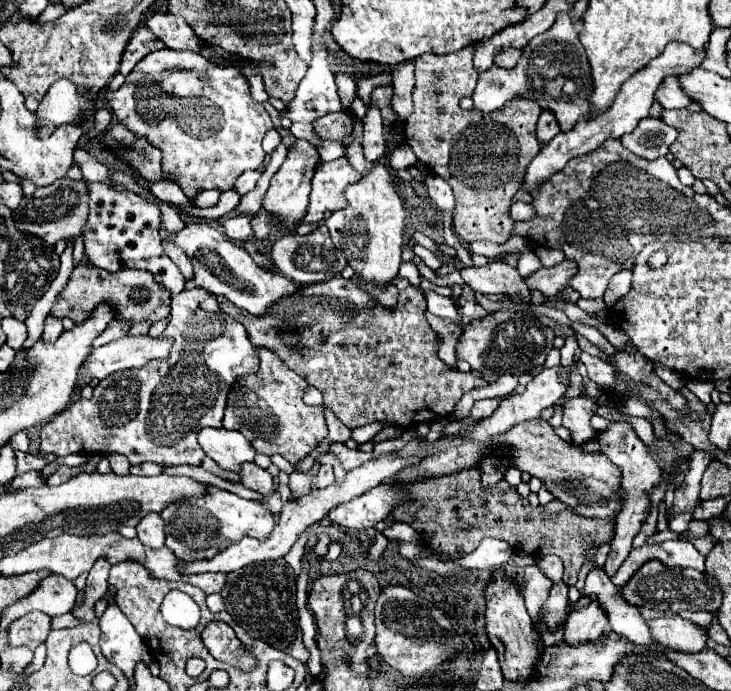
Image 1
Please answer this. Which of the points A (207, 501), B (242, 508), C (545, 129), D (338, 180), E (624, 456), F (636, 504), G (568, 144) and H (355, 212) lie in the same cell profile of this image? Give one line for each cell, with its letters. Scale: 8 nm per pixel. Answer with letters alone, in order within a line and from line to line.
A B
C
D
E F
G
H

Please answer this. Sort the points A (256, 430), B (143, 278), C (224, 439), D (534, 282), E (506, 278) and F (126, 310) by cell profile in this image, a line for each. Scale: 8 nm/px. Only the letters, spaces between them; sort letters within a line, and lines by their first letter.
A
B F
C
D
E

